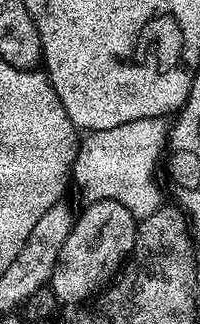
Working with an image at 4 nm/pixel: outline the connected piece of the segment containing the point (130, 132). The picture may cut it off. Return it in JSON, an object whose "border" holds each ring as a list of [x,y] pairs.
{"border":[[[163,119],[125,121],[125,125],[116,125],[114,129],[84,134],[79,152],[75,154],[75,164],[71,166],[73,187],[79,190],[84,204],[108,199],[125,205],[125,209],[137,221],[149,217],[161,206],[154,171],[158,163],[160,166],[166,145]]]}

